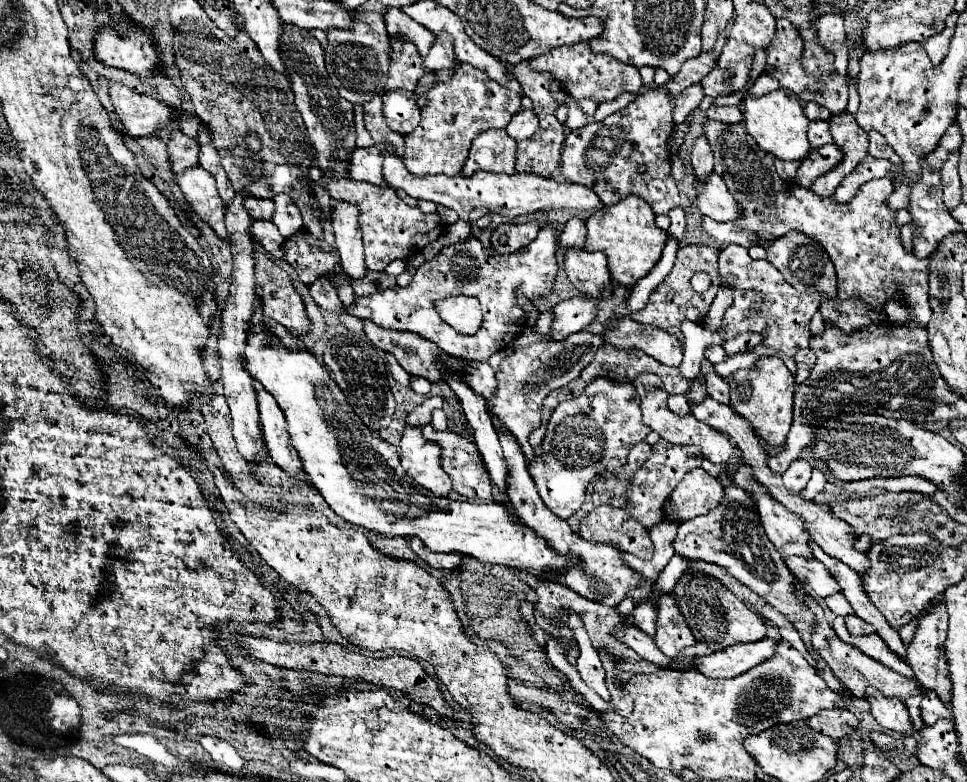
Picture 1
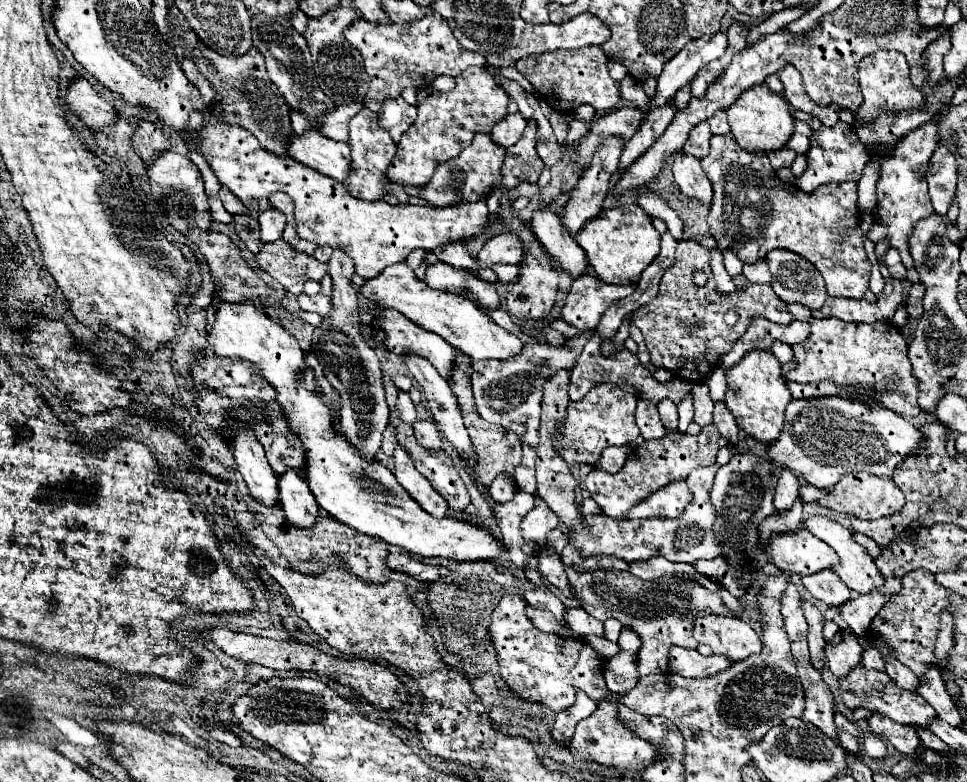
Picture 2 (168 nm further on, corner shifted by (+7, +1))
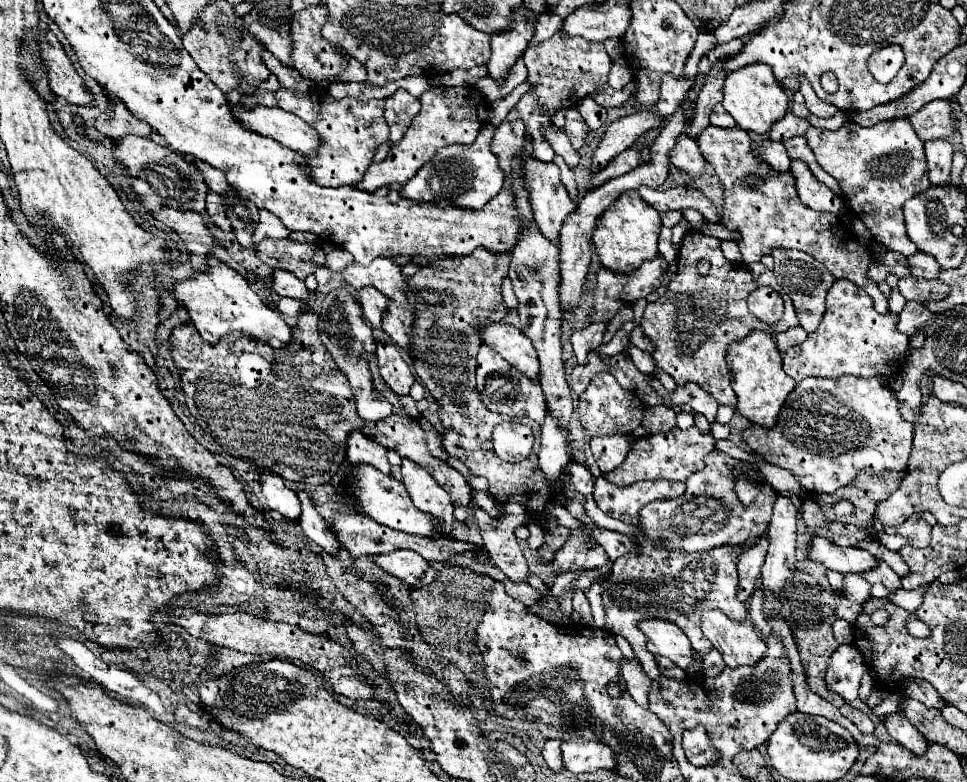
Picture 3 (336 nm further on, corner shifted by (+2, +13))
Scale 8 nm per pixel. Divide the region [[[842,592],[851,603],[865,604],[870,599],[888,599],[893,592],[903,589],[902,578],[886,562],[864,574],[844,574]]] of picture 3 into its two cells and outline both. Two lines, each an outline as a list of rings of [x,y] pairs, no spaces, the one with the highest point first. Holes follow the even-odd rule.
[[[878,562],[878,568],[868,570],[862,575],[871,585],[871,597],[875,601],[888,599],[893,592],[903,589],[902,578],[886,562]]]
[[[844,574],[844,585],[842,592],[851,603],[865,604],[871,597],[871,585],[862,574]]]

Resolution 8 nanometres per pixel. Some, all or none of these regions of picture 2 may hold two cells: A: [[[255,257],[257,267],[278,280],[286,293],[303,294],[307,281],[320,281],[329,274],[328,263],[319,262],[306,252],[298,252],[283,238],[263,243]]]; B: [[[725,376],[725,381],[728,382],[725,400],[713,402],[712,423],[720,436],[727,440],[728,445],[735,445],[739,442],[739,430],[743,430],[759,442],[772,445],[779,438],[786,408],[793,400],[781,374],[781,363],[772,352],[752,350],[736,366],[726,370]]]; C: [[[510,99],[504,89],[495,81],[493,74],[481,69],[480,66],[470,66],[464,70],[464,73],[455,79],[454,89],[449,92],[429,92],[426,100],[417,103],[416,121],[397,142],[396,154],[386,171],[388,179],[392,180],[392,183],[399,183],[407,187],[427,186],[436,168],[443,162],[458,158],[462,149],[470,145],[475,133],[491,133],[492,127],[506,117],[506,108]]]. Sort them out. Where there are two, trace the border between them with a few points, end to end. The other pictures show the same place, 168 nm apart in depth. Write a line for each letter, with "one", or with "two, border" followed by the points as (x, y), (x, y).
A: one
B: two, border (723, 401), (732, 415), (739, 429)
C: one

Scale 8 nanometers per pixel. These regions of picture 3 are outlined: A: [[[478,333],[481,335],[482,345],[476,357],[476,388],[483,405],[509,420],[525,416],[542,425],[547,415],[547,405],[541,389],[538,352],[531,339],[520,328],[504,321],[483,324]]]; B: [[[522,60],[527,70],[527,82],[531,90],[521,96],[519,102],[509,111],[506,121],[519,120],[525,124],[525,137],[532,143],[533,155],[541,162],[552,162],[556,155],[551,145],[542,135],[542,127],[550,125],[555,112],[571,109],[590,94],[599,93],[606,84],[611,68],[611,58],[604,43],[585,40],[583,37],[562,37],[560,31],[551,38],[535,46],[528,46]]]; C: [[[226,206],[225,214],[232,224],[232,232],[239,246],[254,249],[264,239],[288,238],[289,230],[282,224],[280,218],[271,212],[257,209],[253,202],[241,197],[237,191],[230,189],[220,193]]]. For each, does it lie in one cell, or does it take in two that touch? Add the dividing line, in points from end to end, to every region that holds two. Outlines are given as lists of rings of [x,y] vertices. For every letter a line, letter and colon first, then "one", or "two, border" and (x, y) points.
A: two, border (482, 343), (490, 345), (527, 377), (539, 381)
B: one
C: two, border (259, 211), (251, 236), (252, 242), (255, 245)

